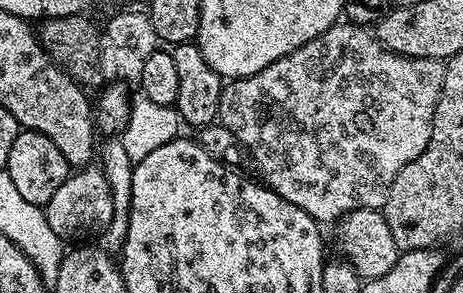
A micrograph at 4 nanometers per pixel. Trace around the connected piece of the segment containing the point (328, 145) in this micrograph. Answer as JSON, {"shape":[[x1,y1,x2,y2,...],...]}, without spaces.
{"shape":[[338,23,323,31,323,35,311,39,311,43,303,43,303,47,275,59,275,63,263,67,263,71,250,77,230,80,222,88,217,116,219,124,227,131,233,132,247,150,248,156,253,156,253,161,261,172,260,180,268,188,287,199,287,203,303,207,303,211,307,211,307,215,311,215,319,223,333,220,336,222,356,209,380,210,387,199,387,191,391,191,391,183,395,183,395,175,399,175,399,171,403,171,403,167,407,167,411,159,419,159,419,155,423,155,431,139,431,123,444,78,445,67,442,62,430,57,404,57,393,53,387,46,379,44,376,36,368,28,352,23]]}

